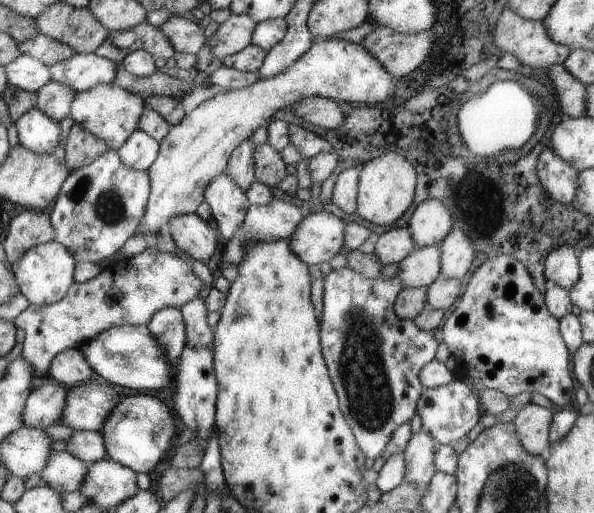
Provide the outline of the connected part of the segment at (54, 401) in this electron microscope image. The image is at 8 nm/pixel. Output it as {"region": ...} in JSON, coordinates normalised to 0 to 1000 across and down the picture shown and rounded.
{"region":[[[82,735],[72,741],[66,756],[56,760],[45,780],[42,807],[39,811],[42,830],[76,838],[82,828],[98,825],[99,819],[103,819],[103,809],[109,791],[113,762],[114,758],[104,754]]]}

